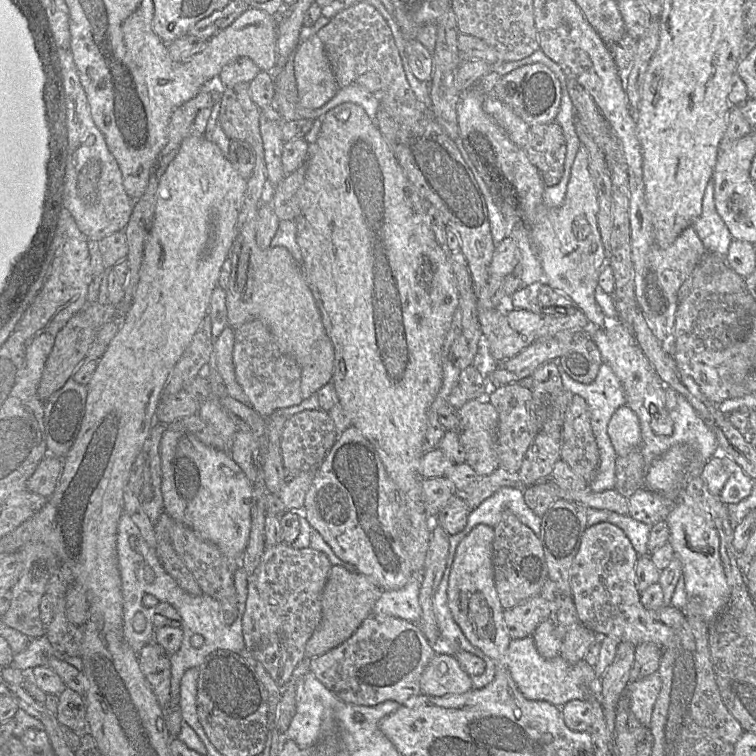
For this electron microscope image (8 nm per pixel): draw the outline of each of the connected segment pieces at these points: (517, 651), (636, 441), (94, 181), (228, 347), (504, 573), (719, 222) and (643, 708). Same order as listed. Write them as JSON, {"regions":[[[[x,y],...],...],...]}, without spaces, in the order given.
{"regions":[[[[532,636],[511,639],[506,652],[506,665],[519,691],[529,700],[547,701],[558,707],[573,699],[587,700],[591,693],[597,693],[600,700],[600,678],[593,666],[584,659],[571,664],[561,655],[545,659],[537,651]]],[[[626,404],[613,413],[607,431],[618,456],[626,456],[641,445],[639,419]]],[[[58,47],[58,54],[67,100],[69,136],[64,205],[72,214],[79,230],[88,239],[99,241],[117,231],[125,230],[135,200],[126,193],[118,163],[109,151],[104,135],[92,119],[88,98],[71,50]]],[[[227,325],[214,340],[213,360],[225,383],[227,393],[234,399],[251,407],[251,403],[235,376],[233,363],[234,329]]],[[[509,509],[503,510],[500,522],[494,527],[493,568],[496,591],[504,610],[541,594],[549,578],[539,537]]],[[[713,179],[706,186],[701,214],[694,220],[692,226],[707,253],[726,257],[733,237],[716,210]]],[[[658,671],[632,683],[628,683],[624,696],[635,718],[645,727],[650,728],[654,705],[661,690],[661,678]]]]}

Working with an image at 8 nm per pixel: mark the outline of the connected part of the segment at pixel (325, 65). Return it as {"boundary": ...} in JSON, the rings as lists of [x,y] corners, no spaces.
{"boundary":[[[317,34],[299,44],[294,53],[298,102],[306,109],[324,106],[339,90],[324,46]]]}

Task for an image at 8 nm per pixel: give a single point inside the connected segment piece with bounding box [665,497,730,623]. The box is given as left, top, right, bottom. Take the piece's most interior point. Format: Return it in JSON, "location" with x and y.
{"location":[695,541]}

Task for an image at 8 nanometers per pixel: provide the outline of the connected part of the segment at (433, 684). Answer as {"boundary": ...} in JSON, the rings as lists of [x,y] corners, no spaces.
{"boundary":[[[438,649],[420,678],[421,694],[445,696],[462,694],[473,688],[472,678],[459,665],[455,655]]]}

